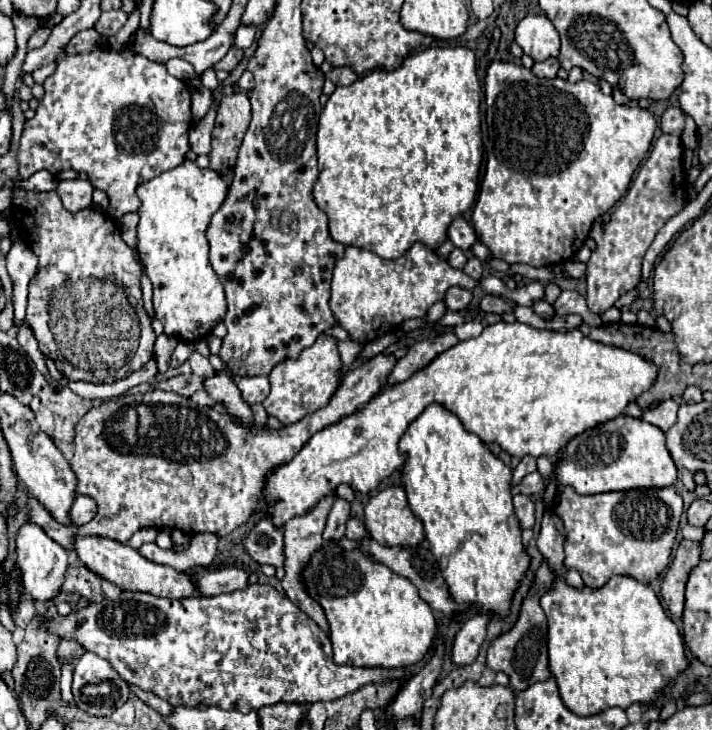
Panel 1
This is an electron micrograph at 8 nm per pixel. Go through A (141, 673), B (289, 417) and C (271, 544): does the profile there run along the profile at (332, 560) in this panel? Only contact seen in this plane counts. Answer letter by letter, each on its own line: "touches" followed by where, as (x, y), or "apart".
A: touches (350, 664)
B: apart
C: apart

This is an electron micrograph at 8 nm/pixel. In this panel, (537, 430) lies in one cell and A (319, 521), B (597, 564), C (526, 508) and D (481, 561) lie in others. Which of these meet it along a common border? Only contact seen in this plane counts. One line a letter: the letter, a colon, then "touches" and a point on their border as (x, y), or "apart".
A: touches (308, 510)
B: apart
C: apart
D: touches (451, 412)

